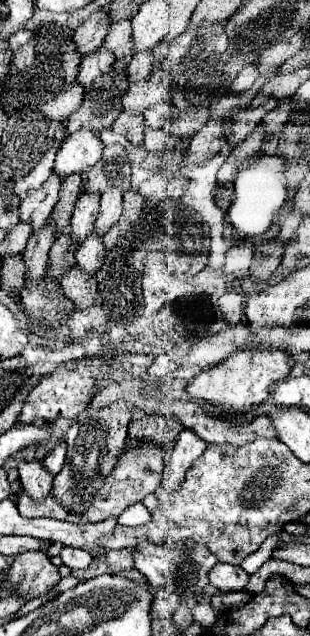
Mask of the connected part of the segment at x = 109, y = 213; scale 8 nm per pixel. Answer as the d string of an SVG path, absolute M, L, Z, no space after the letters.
M111 187L101 195L101 205L95 221L95 231L99 237L103 237L121 217L121 207L123 207L123 191L121 187Z

